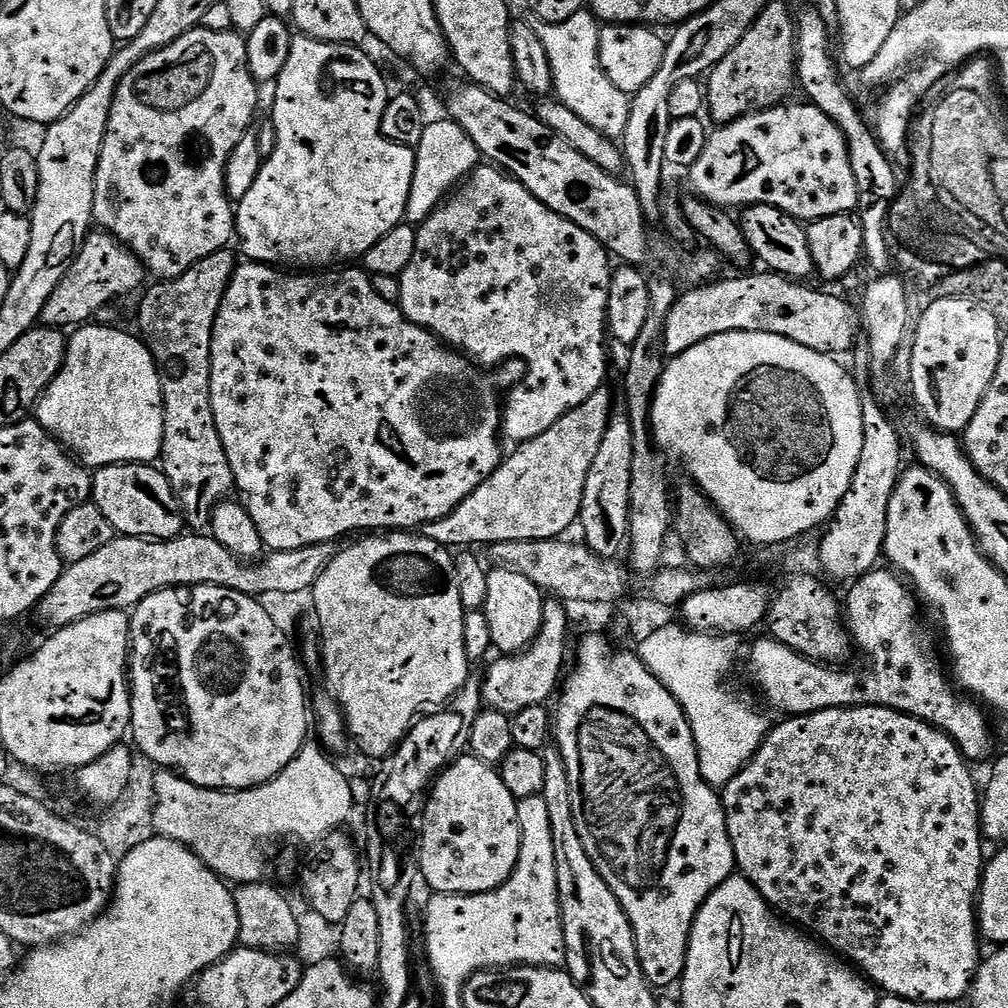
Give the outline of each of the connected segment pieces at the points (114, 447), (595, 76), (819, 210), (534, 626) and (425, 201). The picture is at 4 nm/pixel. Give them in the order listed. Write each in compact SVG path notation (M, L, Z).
M89 322L83 326L77 327L75 331L68 336L68 349L62 370L50 382L50 386L44 391L44 396L34 409L34 419L36 423L45 428L50 436L56 437L65 449L83 467L89 470L105 468L111 464L152 464L160 459L160 447L164 444L164 395L162 394L162 382L160 381L160 371L146 347L143 339L139 335L131 336L128 332L123 332L120 326L108 327Z
M581 10L561 24L541 23L538 31L553 72L555 99L574 110L574 114L578 114L582 122L590 122L594 130L604 136L620 138L623 137L627 119L630 118L630 96L629 93L618 90L618 86L610 82L606 70L602 70L601 27L601 21L591 11Z
M792 103L717 127L708 137L702 158L687 169L693 193L725 210L743 210L750 204L774 206L801 222L855 213L860 196L847 138L812 103Z
M493 567L486 582L486 602L482 611L490 622L490 638L493 649L500 654L519 654L536 641L542 626L542 610L546 596L526 574L518 574L509 568Z
M450 118L443 119L436 120L433 124L431 121L425 127L422 142L418 142L418 146L414 149L416 154L414 182L410 182L410 198L404 211L407 223L413 226L423 224L430 213L448 199L453 189L463 185L472 175L472 171L482 164L478 146L474 146L466 130L462 130L462 126L458 126Z

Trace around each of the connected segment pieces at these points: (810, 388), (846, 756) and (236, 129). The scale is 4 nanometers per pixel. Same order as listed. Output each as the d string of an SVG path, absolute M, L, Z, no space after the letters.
M731 332L718 334L714 338L706 338L706 342L698 342L681 356L673 356L665 363L664 373L656 387L656 399L652 402L652 418L650 427L652 435L661 449L669 448L672 452L680 452L680 456L692 467L691 479L695 481L701 492L716 505L721 516L736 529L741 537L753 540L756 546L769 544L787 544L803 537L805 532L819 529L819 524L831 521L842 498L848 492L850 482L854 478L854 470L858 466L858 458L862 454L864 438L864 418L860 389L856 387L853 373L839 364L835 355L810 350L790 338L782 338L778 334L762 334L761 332Z
M831 708L781 721L765 736L763 744L744 769L722 789L728 837L739 871L748 877L764 901L771 904L777 913L819 938L833 953L855 965L877 989L885 988L883 991L887 995L921 1000L925 1006L948 1004L963 996L965 999L976 979L976 969L982 963L978 897L986 855L980 827L982 796L978 788L976 792L976 780L960 747L940 729L933 728L924 720L915 720L905 712L895 712L893 708Z
M204 27L193 28L192 31L182 34L182 38L170 42L170 46L160 48L146 58L142 58L128 71L126 78L122 78L112 103L106 134L102 142L102 154L100 155L101 165L120 164L120 172L107 172L107 170L97 172L92 219L103 231L109 232L125 248L129 248L144 263L145 269L151 275L153 272L156 278L160 280L178 278L182 274L186 274L186 270L190 270L190 266L202 262L202 258L210 258L210 254L225 251L231 245L228 243L234 240L236 213L233 201L228 199L224 168L228 165L228 159L234 146L238 146L238 142L253 127L252 119L256 116L256 103L260 100L260 92L256 88L260 89L258 81L248 68L247 39L235 30L211 32Z

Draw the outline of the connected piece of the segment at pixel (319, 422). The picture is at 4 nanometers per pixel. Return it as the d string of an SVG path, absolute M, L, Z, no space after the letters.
M244 262L244 263L241 263L241 264L240 264L240 265L239 265L239 267L237 267L237 269L236 269L236 273L235 273L235 274L233 274L233 276L232 276L232 281L231 281L231 282L230 282L230 286L229 286L229 287L228 287L228 289L227 289L227 290L226 290L226 294L225 294L225 295L224 295L224 297L223 297L223 298L222 298L222 306L221 306L221 307L220 307L220 309L219 309L219 310L218 310L218 314L217 314L217 315L216 315L216 321L215 321L215 322L214 322L214 326L213 326L213 327L212 327L212 369L211 369L211 370L210 370L210 398L211 398L211 399L212 399L212 409L213 409L213 410L214 410L214 422L215 422L215 423L216 423L216 425L217 425L217 426L218 426L218 434L219 434L219 435L220 435L220 437L221 437L221 438L222 438L222 446L223 446L223 447L224 447L224 449L225 449L225 450L226 450L226 458L227 458L227 459L228 459L228 461L229 461L229 462L230 462L230 470L231 470L231 471L232 471L232 482L233 482L233 485L234 485L234 488L235 488L235 491L236 491L236 492L237 492L237 493L238 493L238 499L239 499L239 501L240 501L240 503L241 503L241 504L243 504L243 506L244 506L244 509L246 509L246 511L248 511L248 513L249 513L249 514L250 514L250 518L254 518L254 526L258 526L258 534L262 534L262 542L263 542L263 543L264 543L264 546L265 546L265 549L268 549L268 550L271 550L271 551L274 551L274 552L285 552L285 551L286 551L286 550L298 550L298 549L299 549L299 548L305 548L305 547L306 547L306 546L314 546L314 545L315 545L315 544L331 544L331 543L333 543L333 542L336 542L336 541L339 541L339 539L338 539L338 538L339 538L339 536L344 536L344 535L346 535L346 534L347 534L347 532L360 532L360 533L356 533L356 534L364 534L364 533L367 533L367 532L368 532L368 531L369 531L369 530L420 530L420 529L423 529L423 527L424 527L424 525L425 525L425 524L429 524L429 523L430 523L430 522L434 522L434 521L435 521L435 520L437 520L437 519L438 519L438 518L446 518L446 514L450 514L450 513L451 513L451 512L452 512L452 511L454 511L454 510L455 510L455 509L456 509L456 507L458 507L458 506L459 506L459 505L460 505L460 504L461 504L461 502L462 502L462 501L464 501L464 499L466 499L466 497L468 497L468 496L469 496L469 495L470 495L470 494L474 494L474 490L478 490L478 486L482 486L482 482L486 482L486 478L490 478L490 474L494 474L494 470L495 470L495 469L496 469L496 468L497 468L497 466L499 466L499 464L500 464L500 462L501 462L501 459L502 459L502 451L501 451L501 452L500 452L500 444L501 444L501 445L502 445L502 440L501 440L501 436L502 436L502 392L501 392L501 396L500 396L500 392L499 392L499 390L498 390L498 389L496 389L496 384L495 384L495 382L494 382L494 381L492 381L492 380L491 380L491 378L490 378L490 377L488 377L488 376L487 376L487 374L486 374L486 373L484 373L484 372L487 372L487 371L484 371L484 370L481 370L481 369L480 369L480 368L479 368L479 367L477 367L477 365L476 365L476 364L475 364L475 363L473 363L473 361L472 361L472 360L471 360L471 359L469 359L469 357L467 357L467 356L465 356L465 355L464 355L464 353L462 353L462 352L458 352L458 351L456 351L456 349L455 349L455 348L453 348L453 347L451 347L451 346L449 346L449 345L447 345L447 344L445 344L445 343L444 343L444 341L443 341L443 340L439 340L439 339L438 339L438 338L437 338L437 337L436 337L436 335L434 335L434 333L432 333L432 332L428 332L428 331L426 331L426 330L425 330L425 328L423 328L423 327L422 327L422 326L418 326L418 325L417 325L417 324L415 324L415 323L414 323L414 322L410 322L410 321L409 321L409 320L407 320L407 319L406 319L406 317L404 317L404 314L403 314L403 312L401 312L401 311L400 311L400 309L399 309L399 307L397 307L397 305L394 305L394 304L391 304L391 303L390 303L390 302L386 302L386 300L385 300L385 299L384 299L384 298L382 298L382 297L379 297L379 296L378 296L378 294L377 294L377 293L376 293L376 292L375 292L375 290L374 290L374 286L373 286L373 285L372 285L372 281L371 281L371 279L370 279L370 276L369 276L369 273L367 273L367 272L365 272L365 271L363 271L363 270L361 270L361 269L360 269L360 268L359 268L359 267L356 267L356 266L344 266L344 267L341 267L341 268L340 268L340 269L339 269L339 270L324 270L324 271L321 271L321 272L320 272L320 273L319 273L319 274L296 274L296 275L300 275L300 276L291 276L291 274L290 274L290 273L288 273L288 272L291 272L291 271L288 271L288 270L281 270L281 269L280 269L280 268L279 268L279 267L276 267L276 266L269 266L269 265L266 265L266 264L258 264L258 263L255 263L255 262Z

